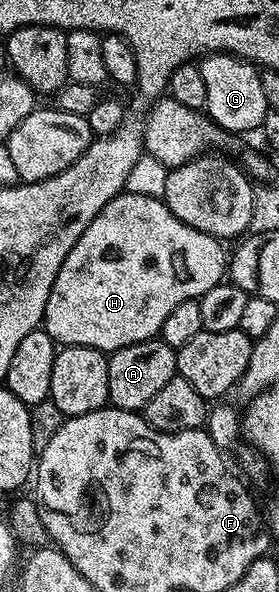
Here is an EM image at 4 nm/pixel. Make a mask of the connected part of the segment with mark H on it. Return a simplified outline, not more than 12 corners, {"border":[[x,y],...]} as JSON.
{"border":[[125,189],[86,225],[42,320],[105,353],[225,278],[221,240]]}

